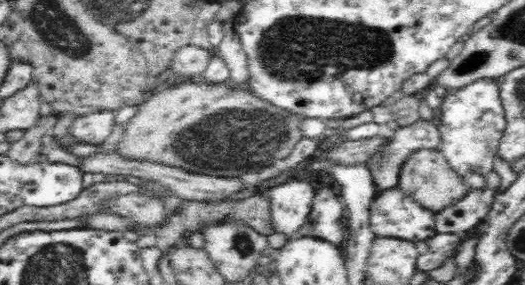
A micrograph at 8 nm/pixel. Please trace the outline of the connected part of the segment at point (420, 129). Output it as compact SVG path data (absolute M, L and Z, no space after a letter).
M418 120L409 126L396 129L389 145L366 161L374 174L378 195L384 188L397 185L399 167L418 149L437 150L441 143L437 122Z

